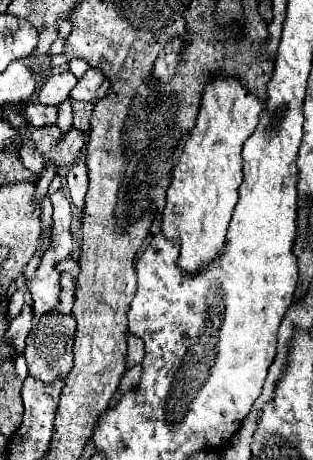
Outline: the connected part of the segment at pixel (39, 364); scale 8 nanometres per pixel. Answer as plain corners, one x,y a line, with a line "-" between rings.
50,311
34,321
34,327
26,339
26,363
30,377
42,383
54,383
58,377
66,377
72,369
72,343
76,333
76,321
72,315
62,315
58,311

